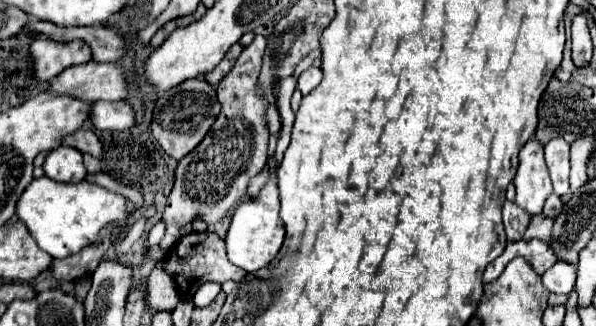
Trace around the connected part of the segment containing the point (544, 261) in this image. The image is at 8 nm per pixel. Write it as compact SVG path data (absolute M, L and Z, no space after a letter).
M533 238L533 240L509 242L507 248L505 248L505 252L503 252L493 264L487 266L487 270L485 270L485 282L497 280L499 274L505 270L505 266L507 266L513 258L517 258L517 256L525 258L527 264L533 268L533 272L539 274L539 276L543 276L543 272L557 262L557 256L555 256L553 248L551 248L547 242L543 242L543 240Z

